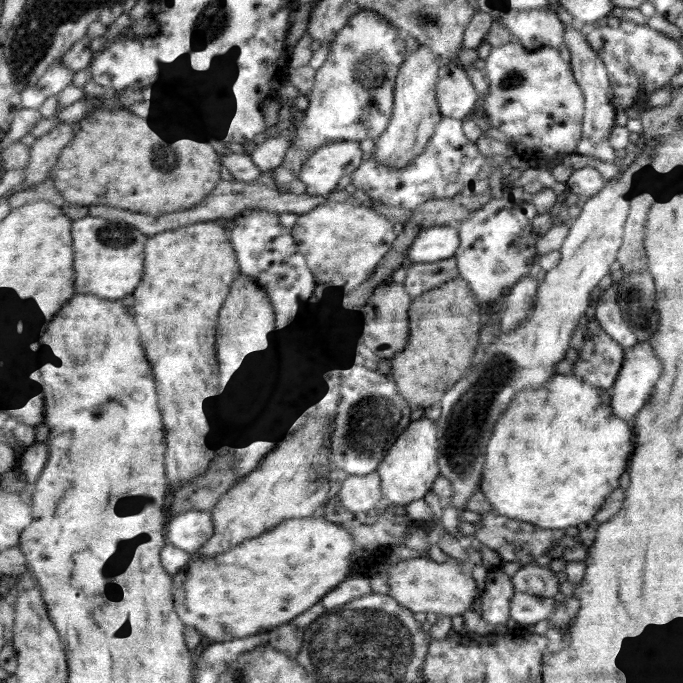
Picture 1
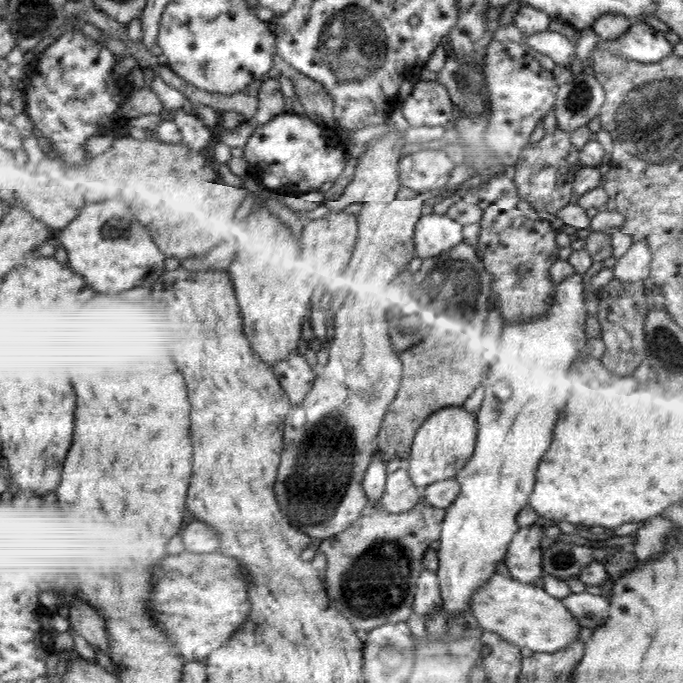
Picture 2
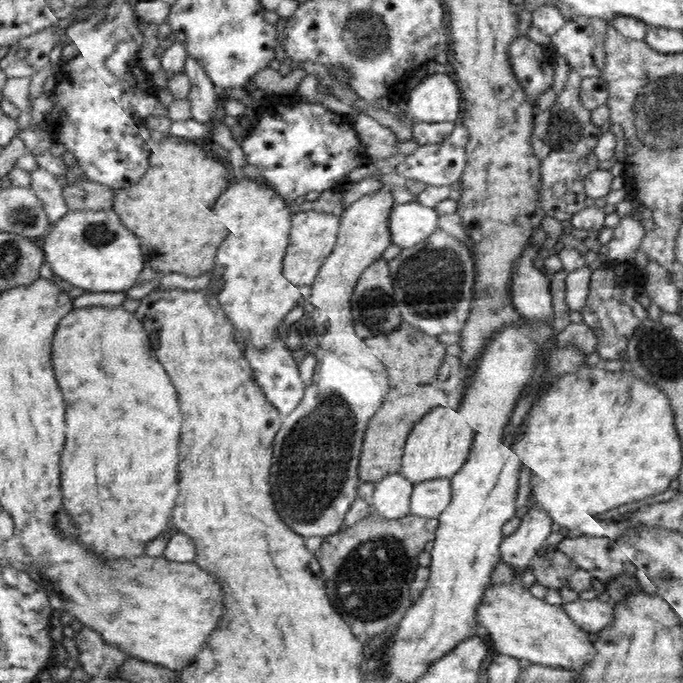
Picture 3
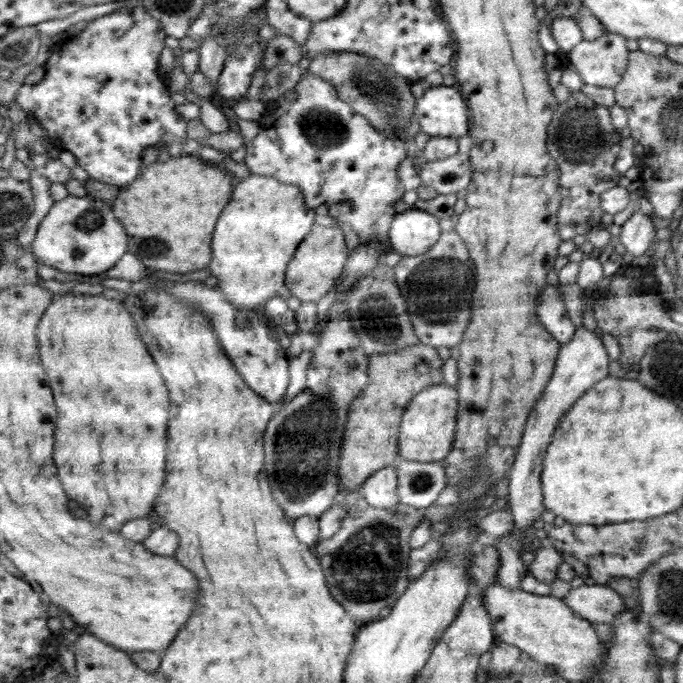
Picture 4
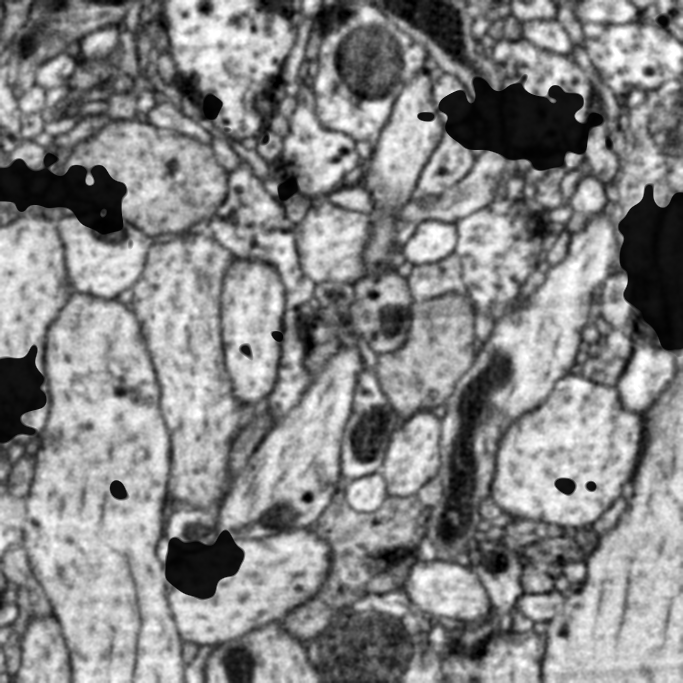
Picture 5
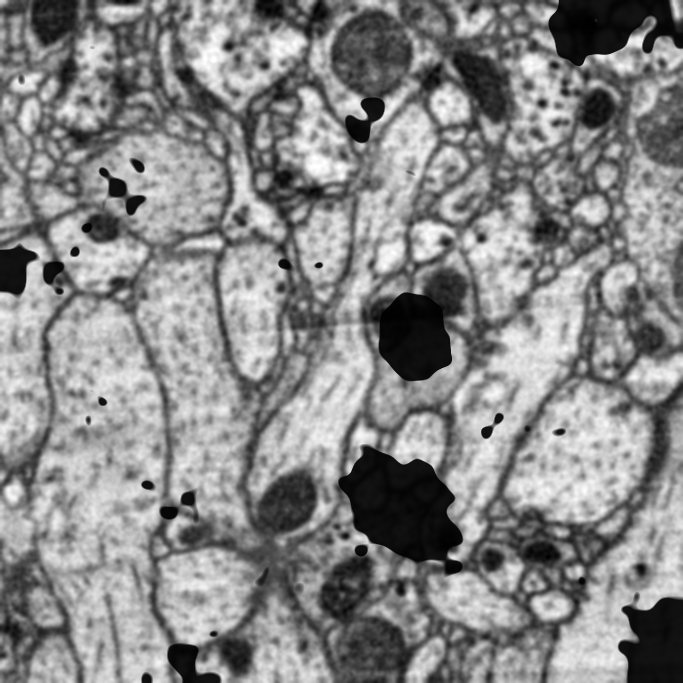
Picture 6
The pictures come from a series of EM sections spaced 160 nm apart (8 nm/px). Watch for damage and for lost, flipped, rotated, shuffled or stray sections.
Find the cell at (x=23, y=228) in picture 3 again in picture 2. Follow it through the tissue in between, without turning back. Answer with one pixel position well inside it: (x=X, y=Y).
(x=57, y=206)

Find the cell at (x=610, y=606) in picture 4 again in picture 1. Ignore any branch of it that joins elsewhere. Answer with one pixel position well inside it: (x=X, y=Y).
(x=525, y=609)

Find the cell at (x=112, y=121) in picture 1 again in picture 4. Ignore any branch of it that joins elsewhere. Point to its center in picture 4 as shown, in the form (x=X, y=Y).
(x=172, y=211)

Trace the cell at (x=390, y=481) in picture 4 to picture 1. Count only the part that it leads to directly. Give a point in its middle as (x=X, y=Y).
(x=360, y=493)

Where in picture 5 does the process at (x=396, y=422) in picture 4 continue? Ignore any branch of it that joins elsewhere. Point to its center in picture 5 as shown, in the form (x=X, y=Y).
(x=420, y=378)

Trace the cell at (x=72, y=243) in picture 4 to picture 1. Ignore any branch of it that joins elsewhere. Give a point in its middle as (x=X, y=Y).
(x=110, y=252)

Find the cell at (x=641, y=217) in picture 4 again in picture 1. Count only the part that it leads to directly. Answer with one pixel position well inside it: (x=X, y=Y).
(x=609, y=315)

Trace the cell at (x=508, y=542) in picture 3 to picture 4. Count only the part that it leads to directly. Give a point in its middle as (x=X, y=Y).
(x=583, y=362)

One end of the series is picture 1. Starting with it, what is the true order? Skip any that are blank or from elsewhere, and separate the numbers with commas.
1, 5, 6, 2, 3, 4

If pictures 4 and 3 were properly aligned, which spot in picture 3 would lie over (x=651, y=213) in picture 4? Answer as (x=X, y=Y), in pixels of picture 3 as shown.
(x=641, y=203)

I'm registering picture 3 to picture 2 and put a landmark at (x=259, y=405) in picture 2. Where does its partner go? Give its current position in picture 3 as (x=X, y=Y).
(x=248, y=412)

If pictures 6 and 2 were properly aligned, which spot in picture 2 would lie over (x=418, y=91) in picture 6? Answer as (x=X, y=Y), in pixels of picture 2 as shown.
(x=397, y=88)

